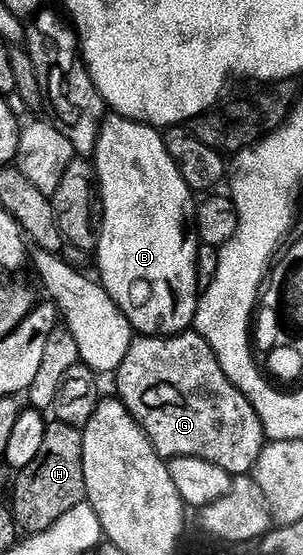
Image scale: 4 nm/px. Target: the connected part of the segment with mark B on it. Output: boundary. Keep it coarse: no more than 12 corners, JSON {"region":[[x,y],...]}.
{"region":[[151,124],[95,153],[100,283],[134,333],[197,319],[195,193]]}

